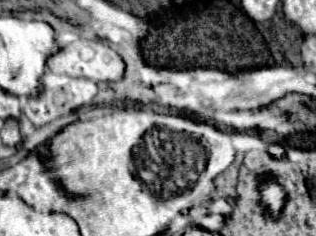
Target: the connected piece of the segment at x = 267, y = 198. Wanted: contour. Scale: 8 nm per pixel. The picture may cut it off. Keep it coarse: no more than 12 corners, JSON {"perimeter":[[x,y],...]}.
{"perimeter":[[276,180],[262,182],[262,204],[276,218],[286,190]]}

